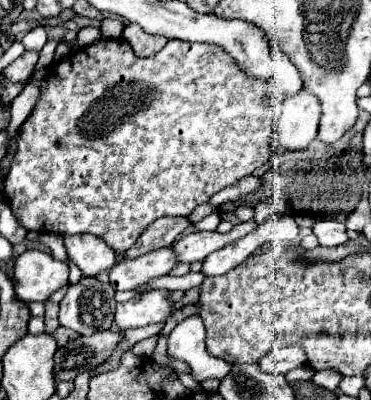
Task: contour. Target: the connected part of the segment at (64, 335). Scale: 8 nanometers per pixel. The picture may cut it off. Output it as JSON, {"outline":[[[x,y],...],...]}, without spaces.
{"outline":[[[57,327],[57,329],[53,331],[53,337],[55,337],[57,345],[59,345],[59,347],[63,347],[67,341],[75,339],[75,337],[77,337],[77,333],[75,333],[75,331],[71,331],[71,329],[65,329],[65,327]]]}

